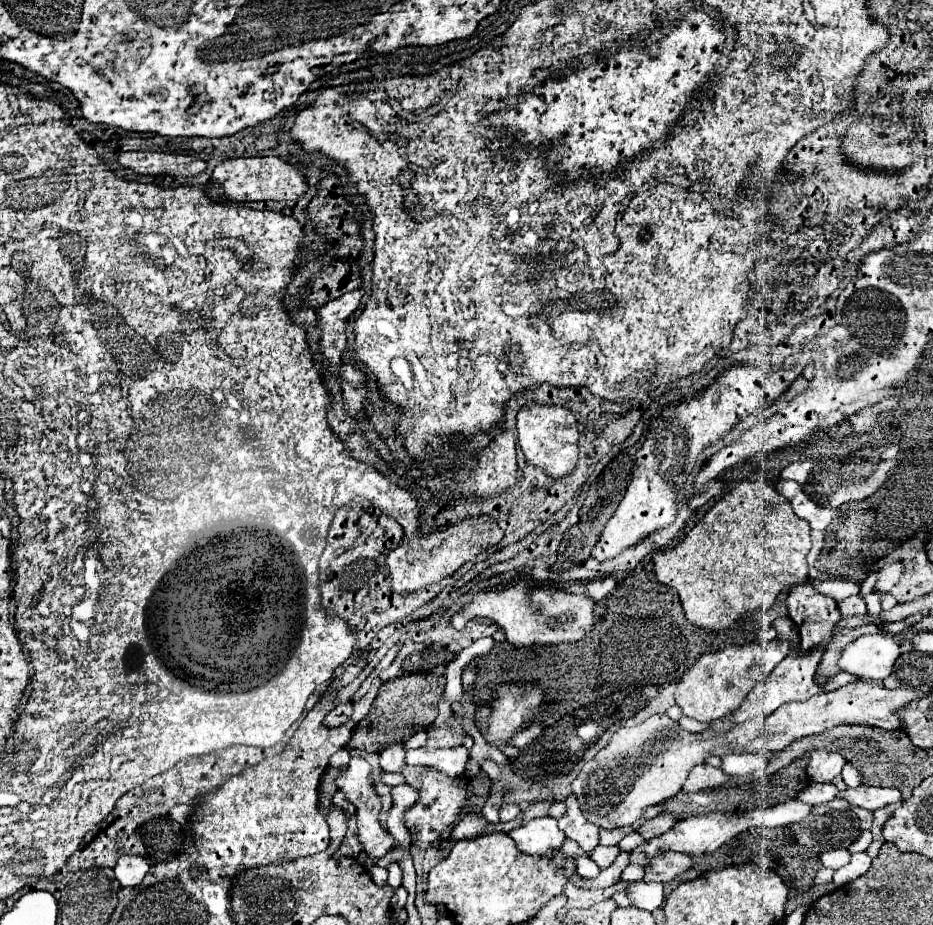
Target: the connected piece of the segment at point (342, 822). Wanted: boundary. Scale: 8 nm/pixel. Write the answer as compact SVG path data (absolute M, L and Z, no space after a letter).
M330 808L328 812L328 826L330 826L330 840L338 840L338 836L342 834L344 836L344 830L346 830L346 822L348 818L344 816L342 810L338 808Z

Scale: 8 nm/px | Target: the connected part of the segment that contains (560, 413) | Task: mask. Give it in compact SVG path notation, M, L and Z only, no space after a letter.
M530 402L524 408L518 410L516 416L516 430L518 430L518 442L522 446L524 456L546 470L552 478L564 478L568 476L578 458L578 430L576 430L576 416L572 410L564 406L550 406L550 404L536 404Z

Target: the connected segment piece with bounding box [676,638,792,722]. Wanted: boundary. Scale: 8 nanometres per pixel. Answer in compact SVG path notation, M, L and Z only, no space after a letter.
M774 638L770 642L752 642L744 646L728 646L720 652L708 652L700 656L700 660L696 660L686 674L682 674L676 690L676 704L688 718L714 722L724 714L736 710L740 706L740 700L748 696L752 686L768 678L778 662L788 656L790 648L790 640Z

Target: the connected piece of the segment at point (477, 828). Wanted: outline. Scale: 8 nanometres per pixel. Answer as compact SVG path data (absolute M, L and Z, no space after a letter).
M466 814L452 830L452 842L458 842L458 840L468 840L468 838L476 838L478 834L482 834L486 830L488 822L482 814Z

